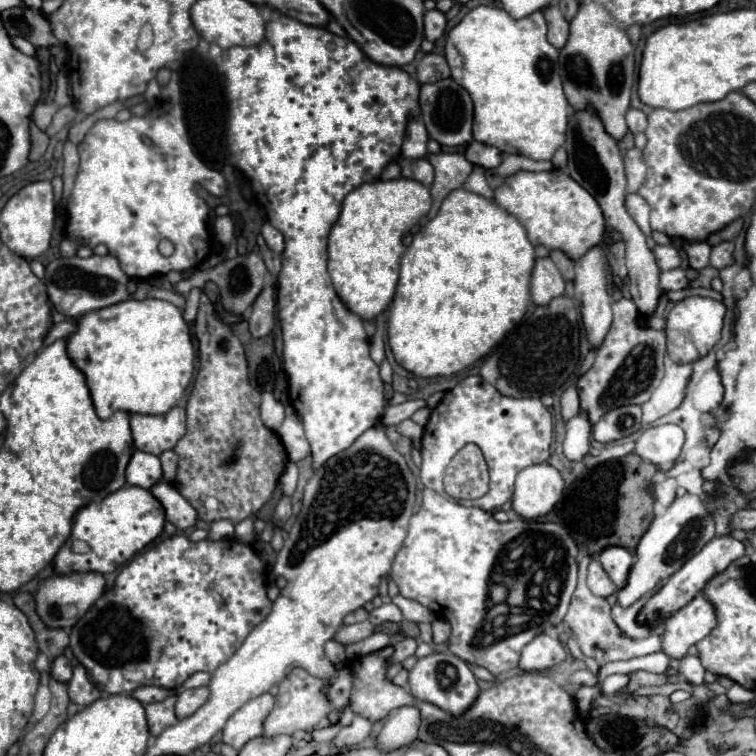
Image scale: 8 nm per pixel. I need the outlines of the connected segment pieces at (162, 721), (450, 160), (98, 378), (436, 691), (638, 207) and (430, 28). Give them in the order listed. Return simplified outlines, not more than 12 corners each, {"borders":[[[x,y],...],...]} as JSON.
{"borders":[[[177,697],[145,705],[151,735],[179,721]],[[461,153],[427,157],[435,169],[431,185],[435,217],[441,201],[463,187],[473,165]],[[181,309],[81,315],[67,355],[99,419],[167,413],[193,379]],[[433,653],[409,671],[415,699],[461,715],[479,685],[465,661]],[[637,193],[627,195],[627,211],[645,235],[651,235],[649,205]],[[425,11],[425,39],[435,41],[445,31],[445,15]]]}

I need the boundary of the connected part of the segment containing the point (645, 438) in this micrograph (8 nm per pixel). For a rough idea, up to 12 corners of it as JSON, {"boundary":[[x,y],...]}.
{"boundary":[[677,425],[649,427],[635,453],[653,465],[673,463],[685,441]]}

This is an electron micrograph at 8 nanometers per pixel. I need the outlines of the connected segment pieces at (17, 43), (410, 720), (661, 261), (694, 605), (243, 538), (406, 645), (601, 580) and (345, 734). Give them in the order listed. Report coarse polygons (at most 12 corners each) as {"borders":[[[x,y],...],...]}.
{"borders":[[[13,37],[12,43],[26,55],[36,55],[37,48],[24,37]],[[415,705],[395,709],[377,737],[391,751],[417,739]],[[671,245],[653,249],[661,271],[681,265],[681,255]],[[699,595],[665,621],[663,651],[687,655],[717,627],[715,607]],[[255,515],[235,525],[235,539],[253,543]],[[403,639],[393,647],[389,665],[403,663],[417,649],[415,639]],[[597,559],[589,563],[587,585],[599,595],[613,595],[615,583]],[[359,715],[333,741],[341,749],[361,745],[373,723]]]}

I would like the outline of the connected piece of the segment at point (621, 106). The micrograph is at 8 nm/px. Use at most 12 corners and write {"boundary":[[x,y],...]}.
{"boundary":[[597,1],[559,51],[573,109],[593,105],[615,139],[635,75],[633,45]]}

